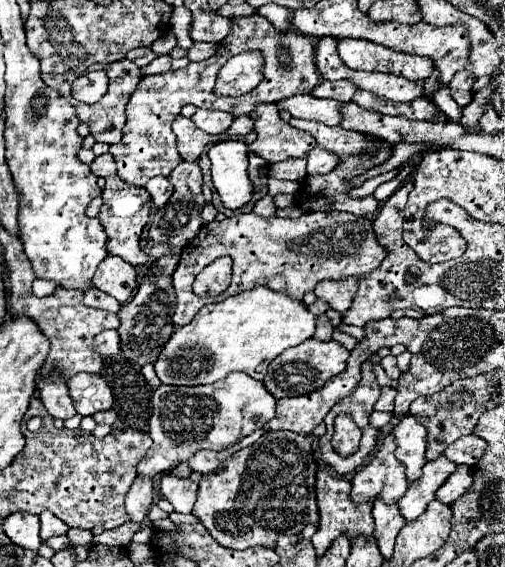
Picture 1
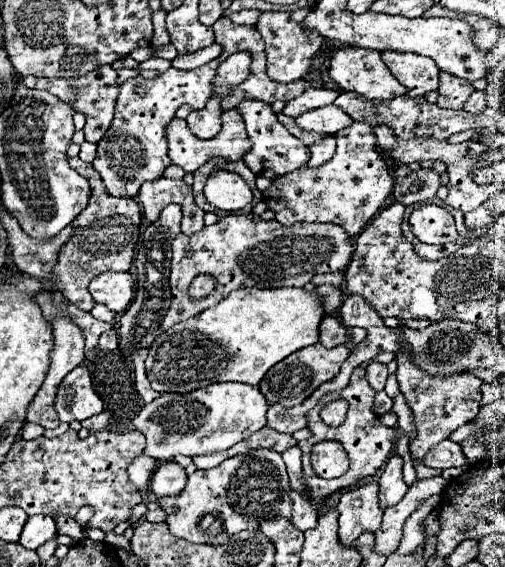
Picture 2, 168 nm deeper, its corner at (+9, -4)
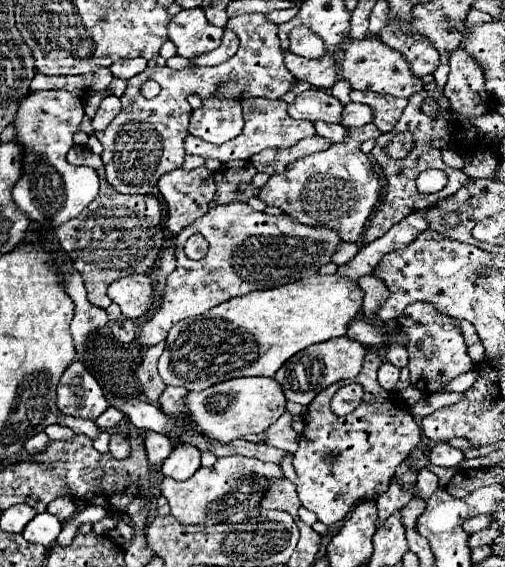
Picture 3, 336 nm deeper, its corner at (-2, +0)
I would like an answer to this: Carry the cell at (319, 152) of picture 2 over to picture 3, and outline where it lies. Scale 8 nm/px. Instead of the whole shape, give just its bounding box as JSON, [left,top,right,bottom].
[315,121,347,143]

